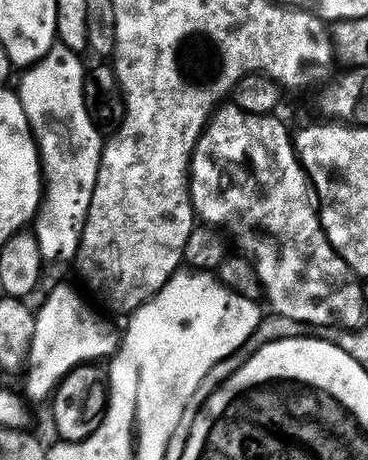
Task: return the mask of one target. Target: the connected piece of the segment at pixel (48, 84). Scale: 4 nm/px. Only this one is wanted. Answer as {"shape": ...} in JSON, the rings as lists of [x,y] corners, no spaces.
{"shape":[[[56,43],[40,64],[22,73],[23,81],[17,87],[39,148],[45,187],[33,233],[47,262],[70,262],[78,257],[103,157],[105,136],[89,107],[89,72],[83,69],[83,59],[80,53]]]}

